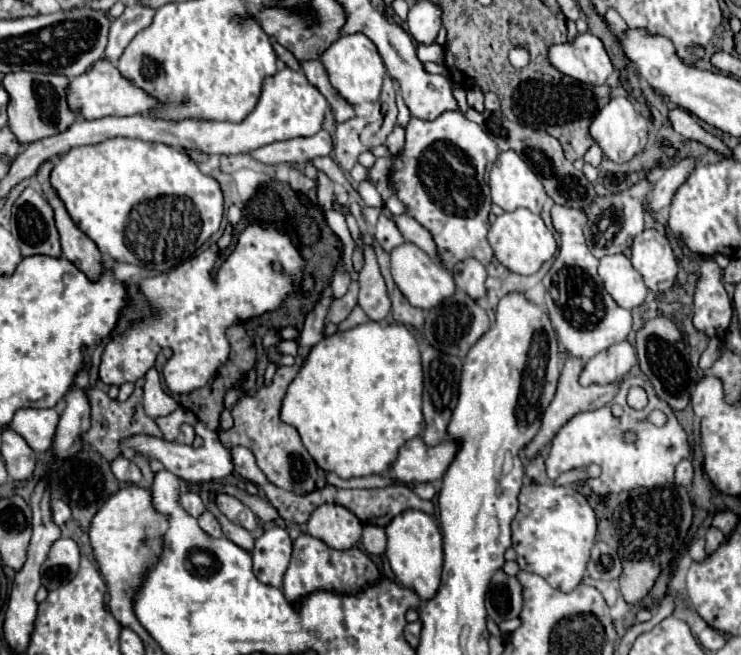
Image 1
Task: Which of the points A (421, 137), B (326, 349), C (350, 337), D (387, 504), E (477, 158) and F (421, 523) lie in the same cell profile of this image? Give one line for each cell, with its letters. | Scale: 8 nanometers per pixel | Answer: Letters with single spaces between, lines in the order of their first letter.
A E
B C
D
F

